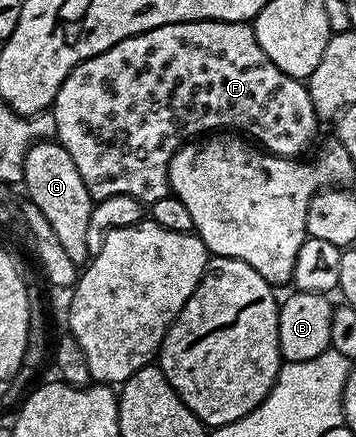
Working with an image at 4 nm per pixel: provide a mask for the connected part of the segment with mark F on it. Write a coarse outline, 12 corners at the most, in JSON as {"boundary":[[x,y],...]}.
{"boundary":[[249,22],[160,25],[76,64],[57,142],[91,199],[171,194],[223,129],[298,157],[307,84]]}

